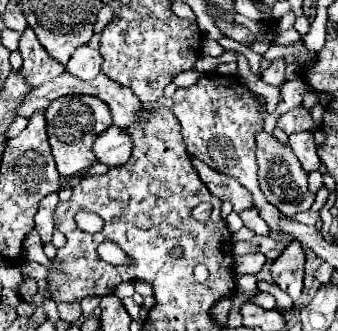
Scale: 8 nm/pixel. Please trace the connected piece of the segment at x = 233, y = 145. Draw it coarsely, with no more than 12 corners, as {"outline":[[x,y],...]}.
{"outline":[[205,73],[173,95],[187,151],[239,179],[282,235],[257,183],[257,97]]}

